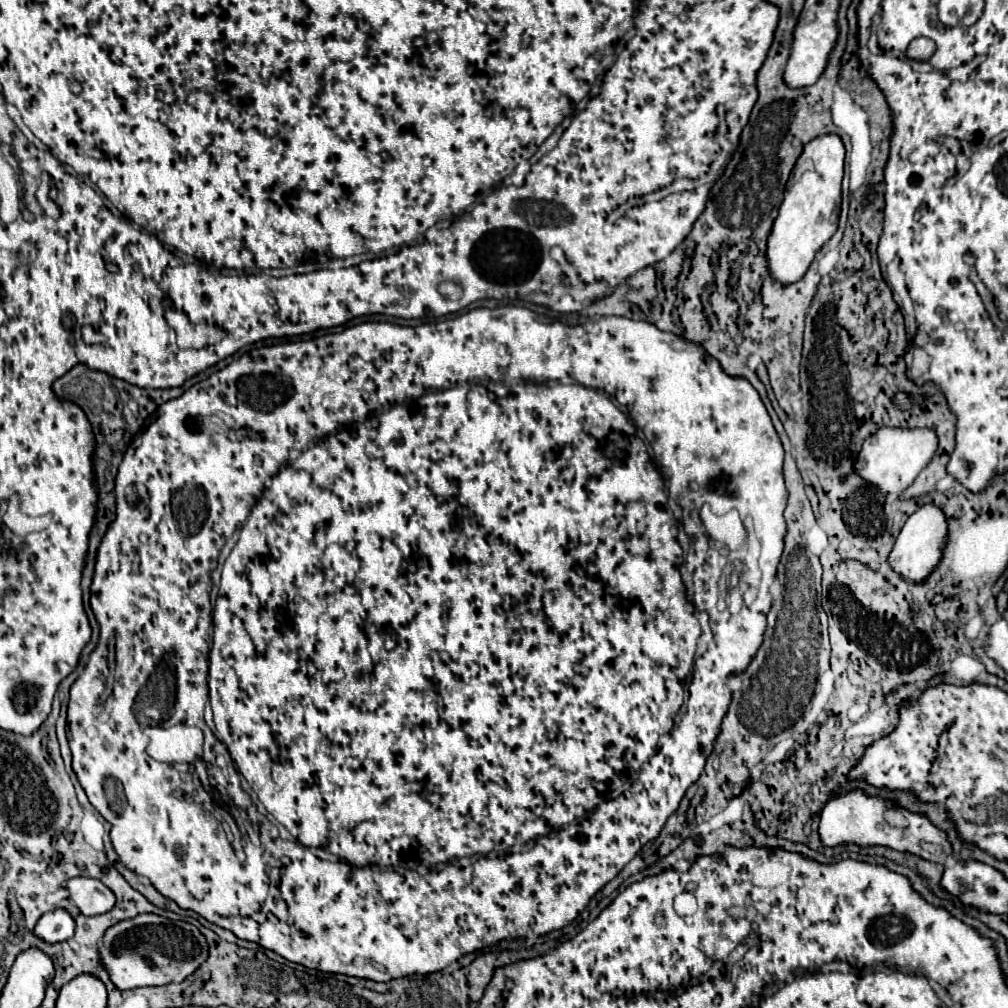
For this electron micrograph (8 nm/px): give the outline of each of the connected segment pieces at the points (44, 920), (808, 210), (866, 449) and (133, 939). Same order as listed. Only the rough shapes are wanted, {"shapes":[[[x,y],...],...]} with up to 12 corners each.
{"shapes":[[[50,910],[34,926],[38,938],[52,944],[74,936],[66,910]],[[842,140],[804,146],[768,236],[774,282],[798,282],[834,236]],[[882,426],[854,470],[902,494],[938,448],[936,432]],[[156,914],[110,926],[100,964],[118,990],[188,978],[196,926]]]}

